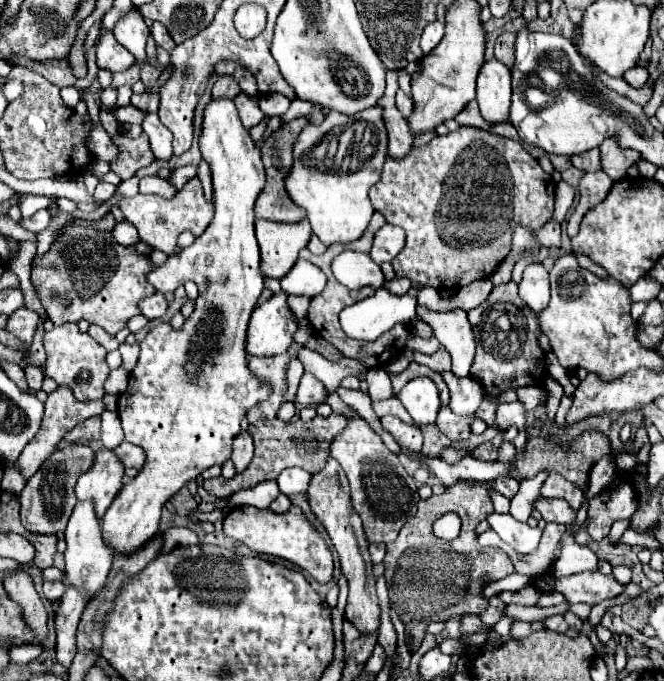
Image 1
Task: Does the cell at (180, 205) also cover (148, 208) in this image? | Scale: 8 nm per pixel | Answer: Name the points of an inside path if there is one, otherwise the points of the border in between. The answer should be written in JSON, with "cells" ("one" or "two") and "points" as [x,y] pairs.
{"cells":"one","points":[[164,208]]}

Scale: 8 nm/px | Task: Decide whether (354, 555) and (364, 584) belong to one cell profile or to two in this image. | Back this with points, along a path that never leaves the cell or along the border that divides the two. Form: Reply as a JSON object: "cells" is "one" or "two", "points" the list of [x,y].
{"cells":"one","points":[[358,571]]}

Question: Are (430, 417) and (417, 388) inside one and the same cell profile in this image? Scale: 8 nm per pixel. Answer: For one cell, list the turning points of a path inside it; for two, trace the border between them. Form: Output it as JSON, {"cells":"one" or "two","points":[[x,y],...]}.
{"cells":"one","points":[[424,400]]}

